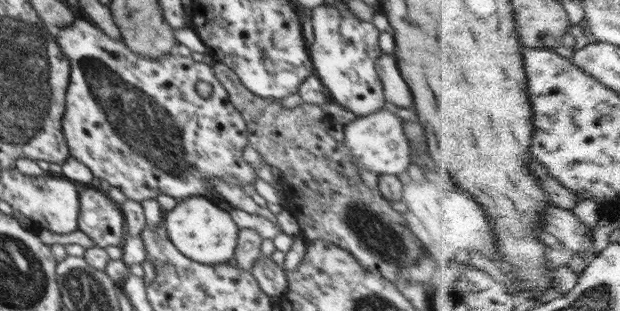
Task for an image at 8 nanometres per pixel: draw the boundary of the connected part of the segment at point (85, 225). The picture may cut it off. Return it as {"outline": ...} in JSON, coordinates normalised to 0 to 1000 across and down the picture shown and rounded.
{"outline":[[[153,605],[129,617],[127,646],[127,743],[165,797],[197,788],[203,759],[203,707],[194,662],[168,614]]]}

